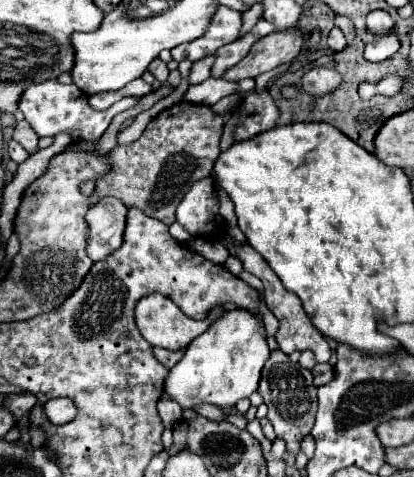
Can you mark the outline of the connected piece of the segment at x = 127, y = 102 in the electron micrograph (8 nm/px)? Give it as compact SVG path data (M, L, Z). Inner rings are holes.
M57 80L53 82L43 82L43 84L33 84L29 86L29 90L25 90L25 94L19 100L19 110L23 112L25 120L29 122L29 126L37 132L37 136L57 136L59 132L65 132L73 138L73 142L79 140L97 140L101 138L101 134L107 130L107 126L111 124L113 116L133 108L137 104L139 98L123 98L117 104L113 104L111 108L97 112L87 104L87 94L81 92L75 84L61 84Z

